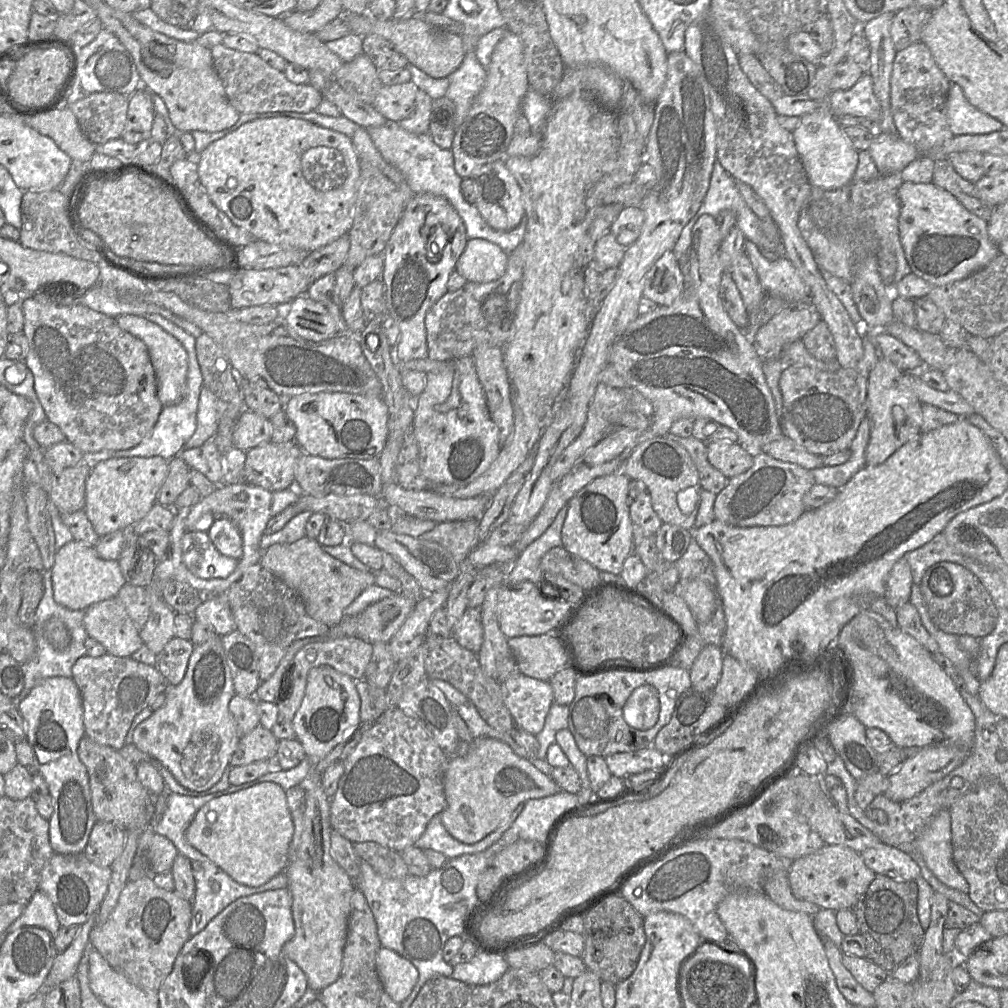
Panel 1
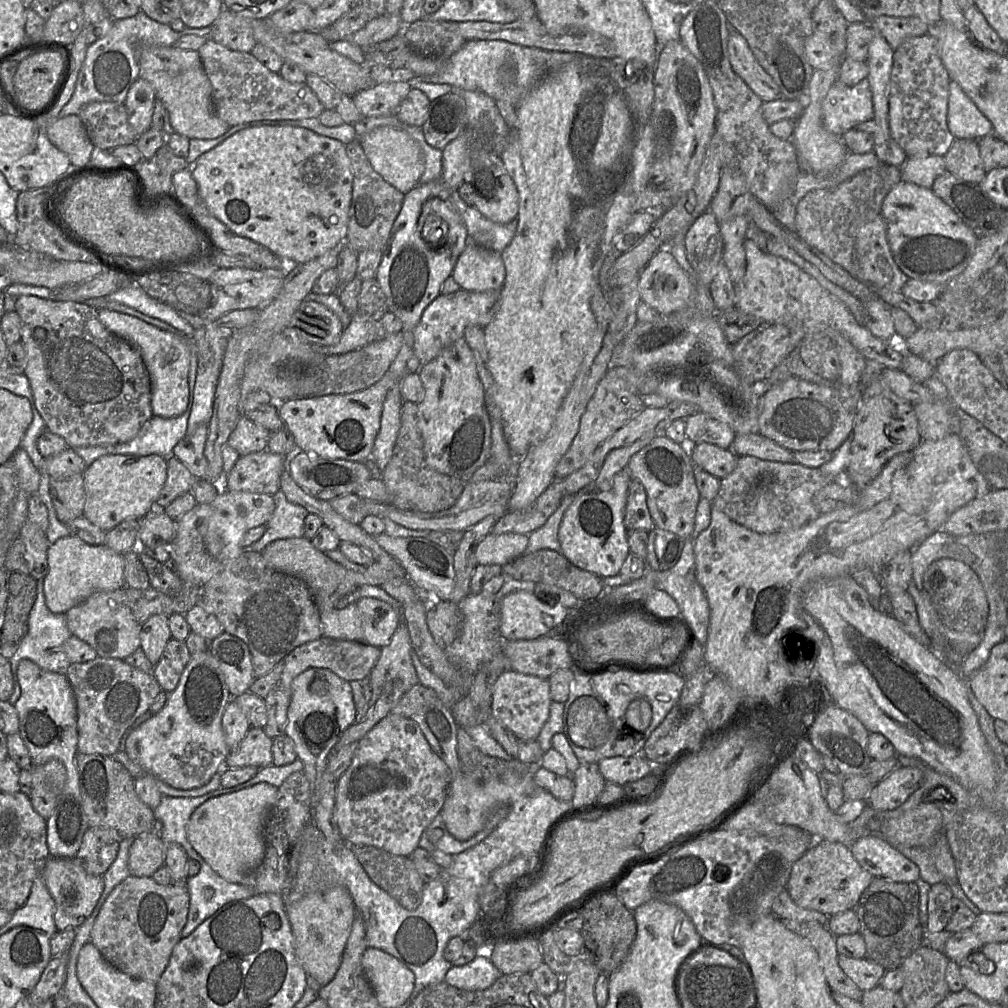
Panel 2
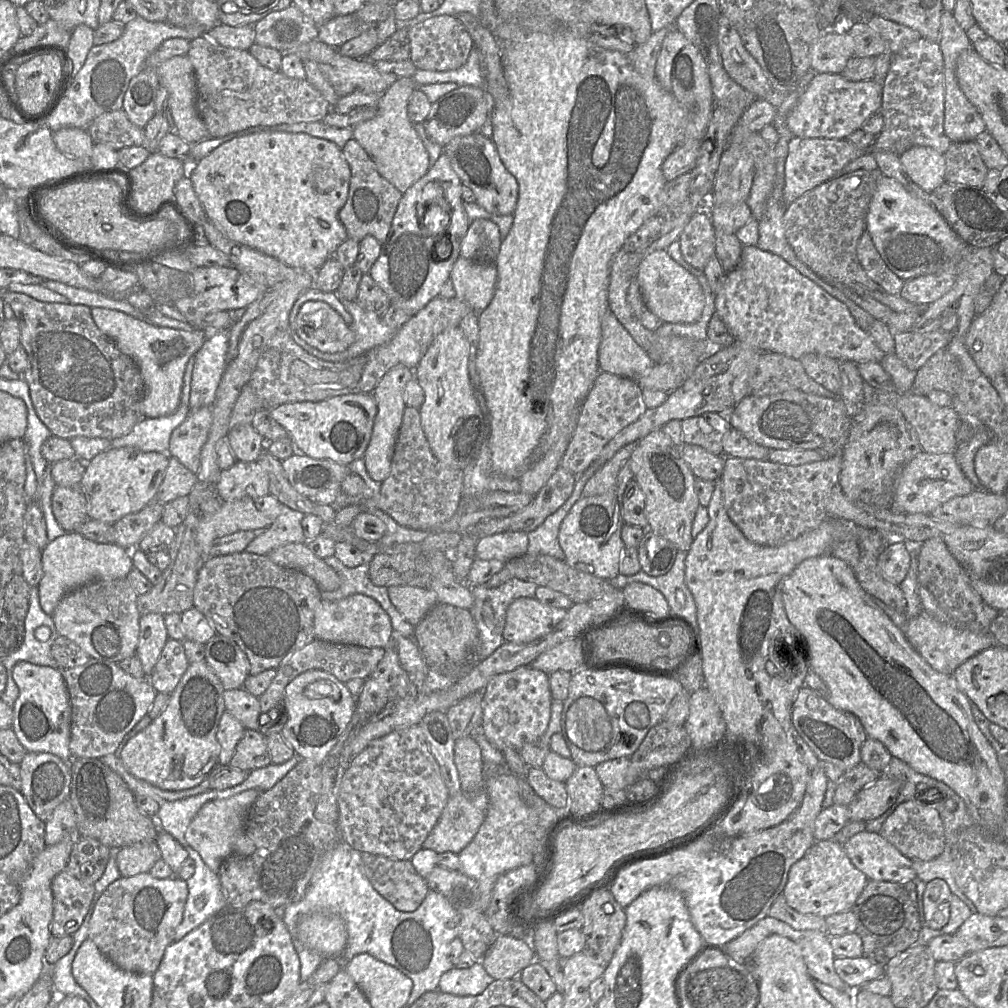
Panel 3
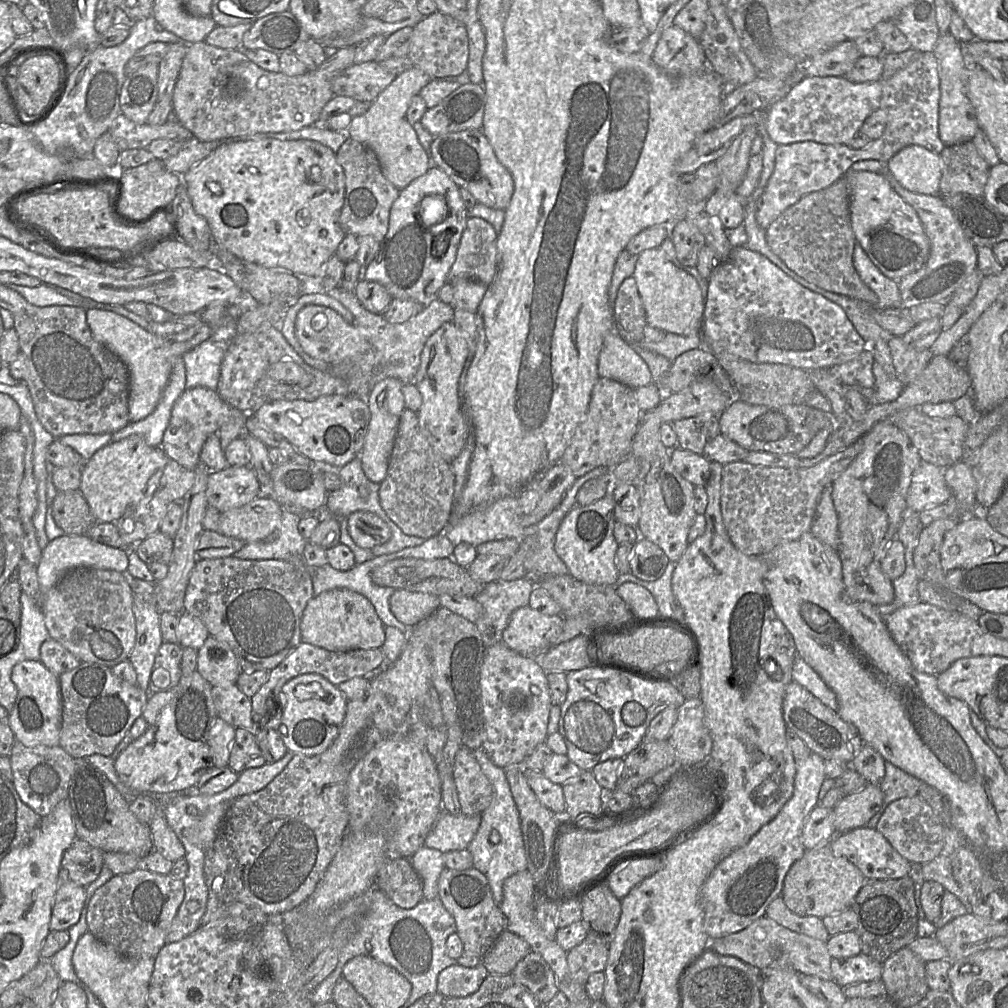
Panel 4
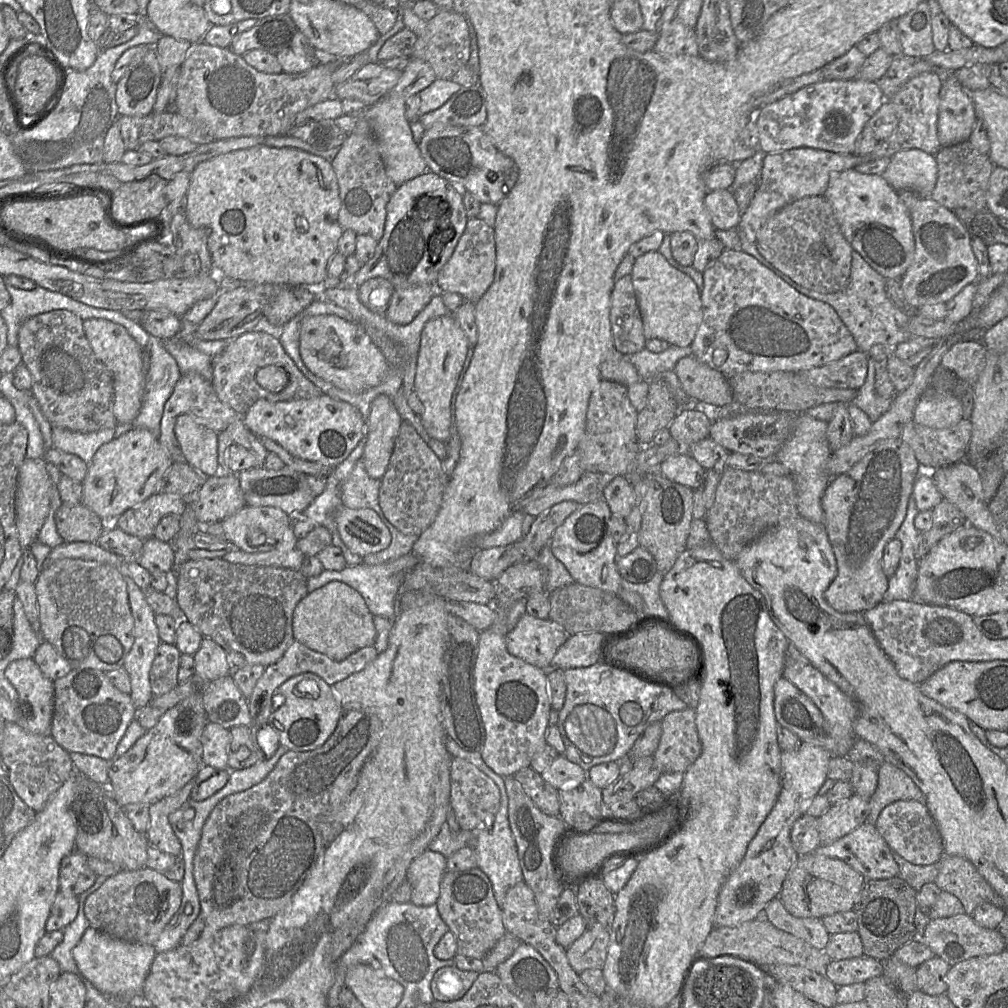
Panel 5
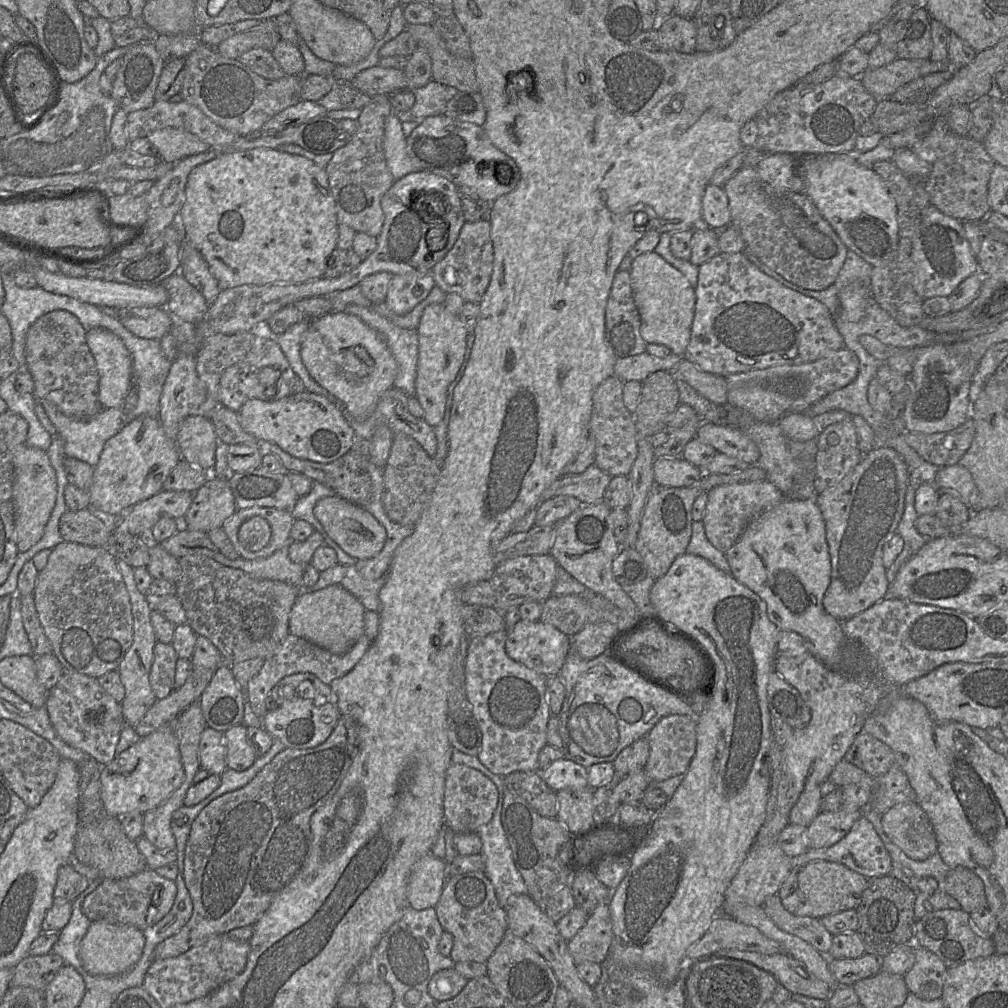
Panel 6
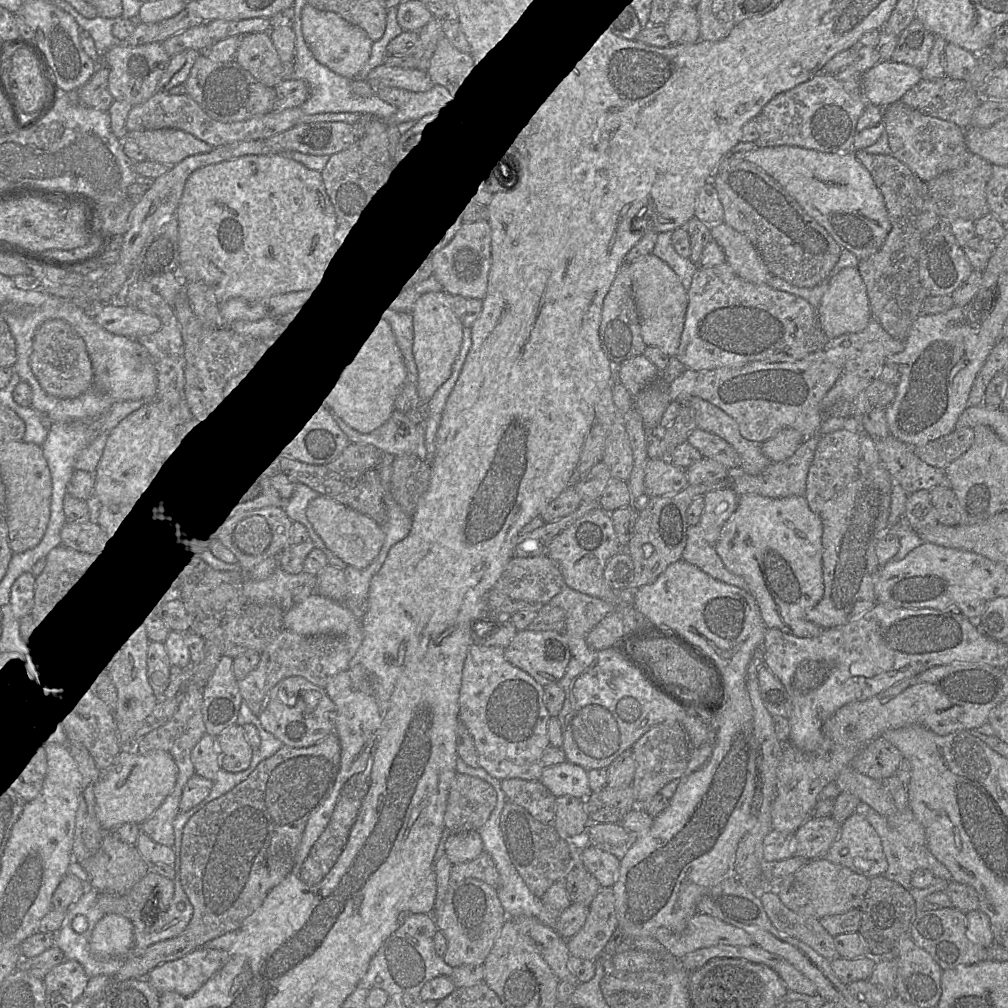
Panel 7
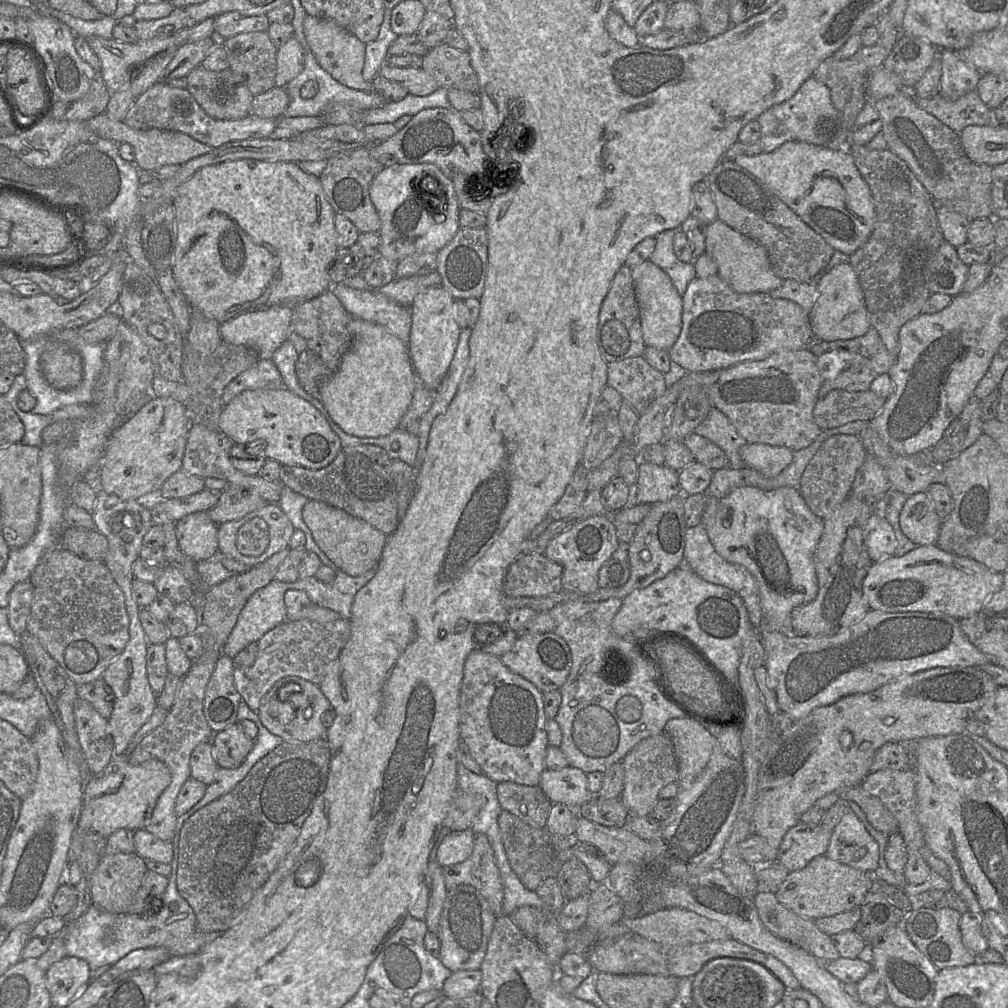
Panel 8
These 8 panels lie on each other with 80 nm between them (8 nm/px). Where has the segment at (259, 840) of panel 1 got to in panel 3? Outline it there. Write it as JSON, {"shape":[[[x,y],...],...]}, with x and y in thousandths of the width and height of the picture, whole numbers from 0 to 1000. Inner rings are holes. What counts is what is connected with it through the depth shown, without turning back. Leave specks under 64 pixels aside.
{"shape":[[[247,783],[226,792],[206,795],[187,818],[184,824],[185,834],[198,847],[210,864],[215,866],[222,854],[230,848],[251,846],[252,837],[244,829],[242,818],[246,806],[258,786],[260,785]]]}

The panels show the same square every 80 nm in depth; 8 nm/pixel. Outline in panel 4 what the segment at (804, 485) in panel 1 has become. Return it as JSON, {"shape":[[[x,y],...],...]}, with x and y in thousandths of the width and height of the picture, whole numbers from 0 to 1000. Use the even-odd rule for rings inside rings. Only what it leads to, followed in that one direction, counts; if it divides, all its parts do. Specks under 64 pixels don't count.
{"shape":[[[856,435],[801,464],[749,462],[739,457],[717,461],[715,510],[727,541],[740,551],[755,551],[804,527],[812,497],[819,484],[856,446]]]}

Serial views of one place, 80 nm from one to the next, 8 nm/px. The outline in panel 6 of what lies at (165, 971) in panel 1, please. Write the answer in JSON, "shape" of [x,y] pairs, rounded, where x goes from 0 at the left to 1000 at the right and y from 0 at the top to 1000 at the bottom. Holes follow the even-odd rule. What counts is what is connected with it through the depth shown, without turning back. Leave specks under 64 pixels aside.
{"shape":[[[146,861],[126,871],[102,873],[96,882],[84,891],[81,905],[90,915],[107,913],[131,918],[142,924],[157,916],[170,903],[175,887],[174,874]]]}

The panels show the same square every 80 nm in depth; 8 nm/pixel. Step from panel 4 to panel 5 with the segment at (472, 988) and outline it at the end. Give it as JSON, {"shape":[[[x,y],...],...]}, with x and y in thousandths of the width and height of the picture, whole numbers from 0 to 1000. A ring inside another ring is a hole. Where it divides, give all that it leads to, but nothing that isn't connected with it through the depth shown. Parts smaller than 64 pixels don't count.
{"shape":[[[452,958],[435,961],[428,972],[428,983],[434,993],[450,993],[457,990],[468,978],[475,965],[459,963]]]}

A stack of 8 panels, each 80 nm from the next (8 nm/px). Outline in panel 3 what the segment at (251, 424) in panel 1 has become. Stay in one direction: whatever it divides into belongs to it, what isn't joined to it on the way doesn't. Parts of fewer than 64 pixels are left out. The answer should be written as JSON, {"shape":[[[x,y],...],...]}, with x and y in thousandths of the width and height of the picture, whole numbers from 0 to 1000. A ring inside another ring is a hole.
{"shape":[[[249,421],[231,424],[226,429],[225,437],[235,457],[255,457],[256,452],[265,445],[265,438]]]}

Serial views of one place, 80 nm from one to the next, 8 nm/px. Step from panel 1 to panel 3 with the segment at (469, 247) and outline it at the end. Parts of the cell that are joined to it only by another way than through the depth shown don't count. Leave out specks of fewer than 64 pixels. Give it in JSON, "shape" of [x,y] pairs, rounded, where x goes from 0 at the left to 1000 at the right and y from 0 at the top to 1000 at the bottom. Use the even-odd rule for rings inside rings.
{"shape":[[[455,255],[446,271],[451,295],[475,311],[486,301],[493,279],[490,261],[475,261]]]}

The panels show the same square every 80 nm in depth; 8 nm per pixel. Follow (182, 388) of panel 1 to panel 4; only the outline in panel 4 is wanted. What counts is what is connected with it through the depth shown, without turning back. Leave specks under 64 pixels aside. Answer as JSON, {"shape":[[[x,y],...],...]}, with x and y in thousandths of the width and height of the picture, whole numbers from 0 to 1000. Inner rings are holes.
{"shape":[[[86,308],[86,321],[94,337],[105,342],[126,363],[128,368],[127,407],[129,419],[149,412],[164,386],[175,357],[182,351],[209,335],[211,326],[203,319],[168,332],[155,332],[129,316],[111,309]]]}

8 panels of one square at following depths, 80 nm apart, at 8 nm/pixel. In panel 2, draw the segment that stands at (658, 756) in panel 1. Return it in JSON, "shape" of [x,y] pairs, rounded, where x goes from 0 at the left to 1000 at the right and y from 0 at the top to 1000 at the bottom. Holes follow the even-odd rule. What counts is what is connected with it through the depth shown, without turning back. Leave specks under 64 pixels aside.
{"shape":[[[637,748],[600,752],[593,759],[601,776],[616,780],[646,768],[648,763],[648,758]]]}

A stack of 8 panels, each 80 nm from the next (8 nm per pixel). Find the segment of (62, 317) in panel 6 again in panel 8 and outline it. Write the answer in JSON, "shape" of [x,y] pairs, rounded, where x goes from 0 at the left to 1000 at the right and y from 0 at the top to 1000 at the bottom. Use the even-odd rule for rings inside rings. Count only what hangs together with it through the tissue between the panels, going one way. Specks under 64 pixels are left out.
{"shape":[[[45,335],[52,338],[40,354],[40,366],[46,378],[58,387],[68,387],[77,383],[83,372],[79,351],[63,337]]]}

